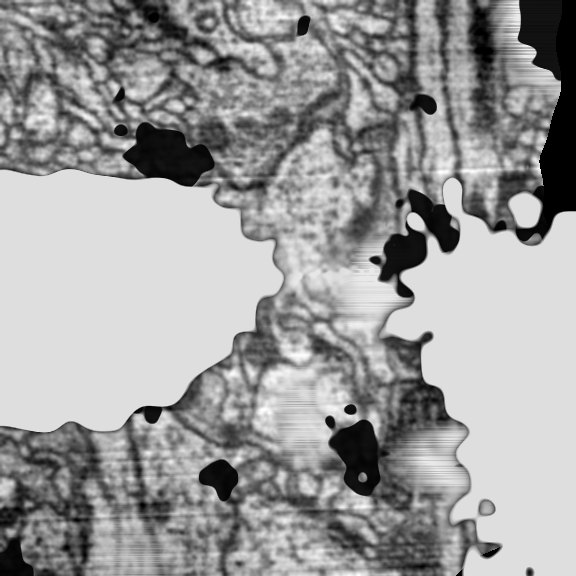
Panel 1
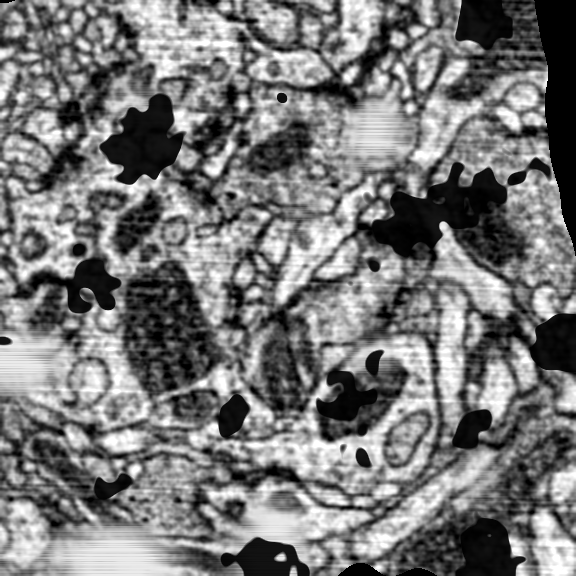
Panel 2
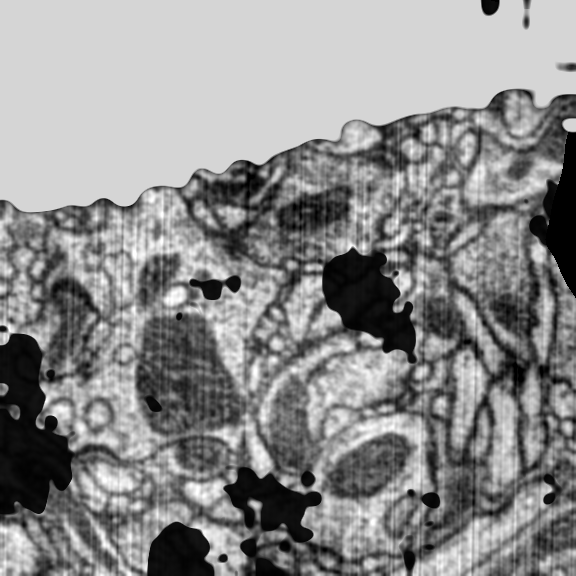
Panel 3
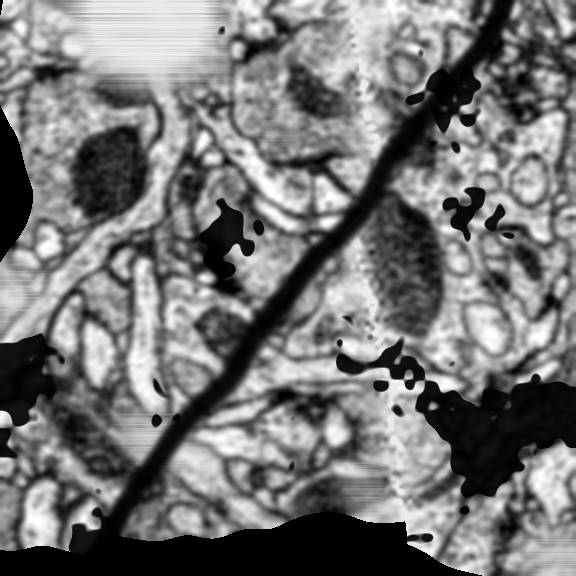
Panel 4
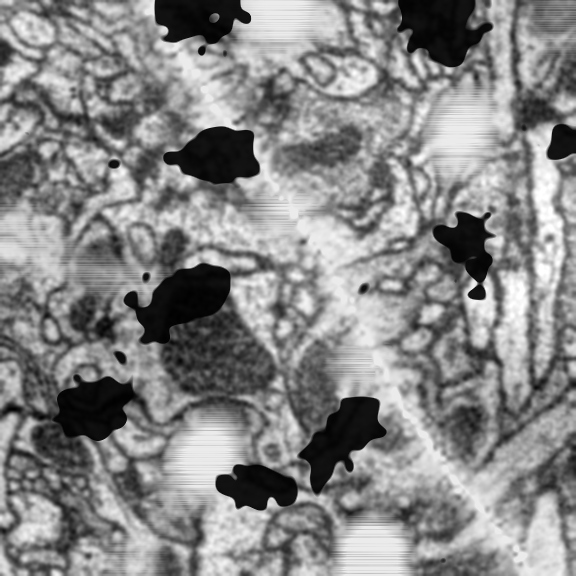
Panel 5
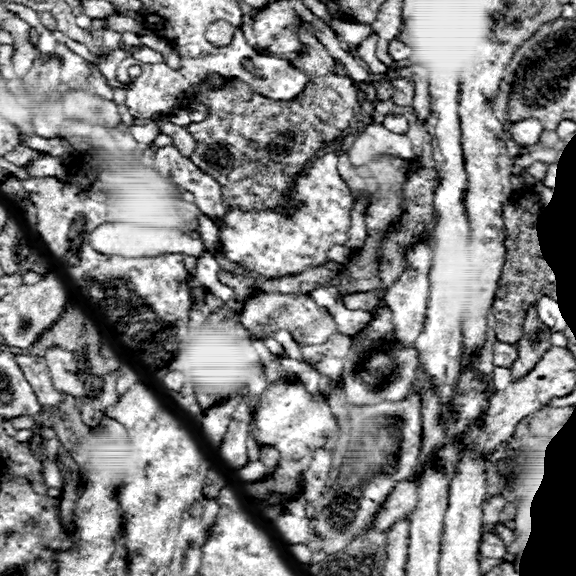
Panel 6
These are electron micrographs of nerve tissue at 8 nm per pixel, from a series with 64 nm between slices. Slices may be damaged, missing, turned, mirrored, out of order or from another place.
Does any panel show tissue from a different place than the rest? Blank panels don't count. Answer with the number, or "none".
none

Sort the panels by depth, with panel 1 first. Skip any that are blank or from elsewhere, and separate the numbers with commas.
1, 6, 5, 3, 2, 4

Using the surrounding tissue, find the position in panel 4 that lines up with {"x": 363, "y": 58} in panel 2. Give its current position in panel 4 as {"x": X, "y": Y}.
{"x": 229, "y": 0}

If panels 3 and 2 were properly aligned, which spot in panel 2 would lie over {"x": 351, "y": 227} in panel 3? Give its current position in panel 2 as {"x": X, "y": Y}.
{"x": 316, "y": 161}

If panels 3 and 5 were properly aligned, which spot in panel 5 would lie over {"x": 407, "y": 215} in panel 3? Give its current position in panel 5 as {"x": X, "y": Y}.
{"x": 415, "y": 156}

